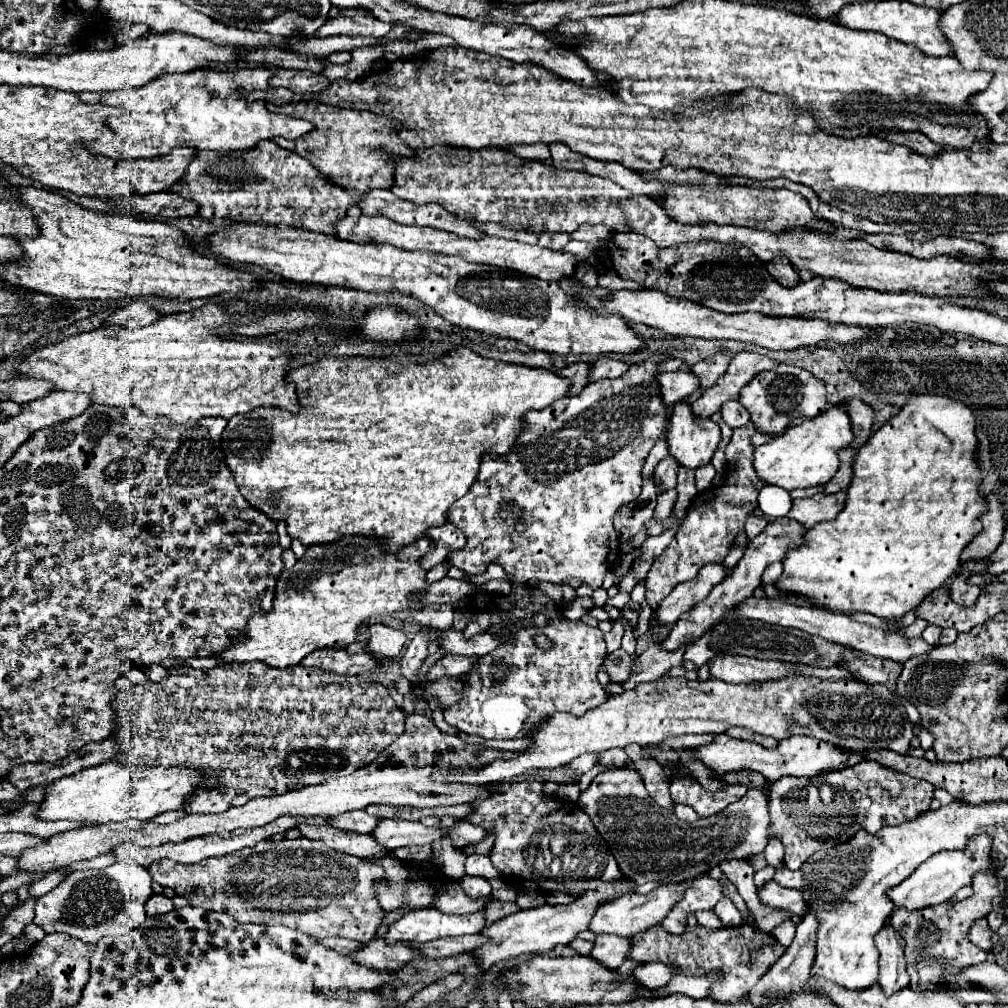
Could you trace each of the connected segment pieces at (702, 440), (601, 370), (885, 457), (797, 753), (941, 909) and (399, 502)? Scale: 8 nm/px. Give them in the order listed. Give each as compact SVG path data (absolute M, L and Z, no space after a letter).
M676 402L668 428L668 452L686 468L710 462L720 442L720 428L712 418L694 418L690 404Z
M598 358L594 362L592 374L590 374L590 382L600 380L600 378L620 378L622 374L626 374L630 366L626 362L620 360L612 360L612 358Z
M942 394L912 396L906 402L906 406L896 416L892 416L880 430L876 430L870 436L870 440L866 442L866 446L860 448L858 458L854 460L854 466L852 466L854 482L848 488L844 510L838 514L838 518L834 522L822 522L822 524L816 524L814 528L810 528L806 532L804 546L798 550L790 550L786 554L786 558L782 560L784 574L776 582L776 588L780 588L782 592L788 592L788 594L806 596L812 602L816 602L818 606L824 606L834 612L862 610L862 612L870 612L880 618L902 618L906 612L914 610L922 602L922 598L926 598L926 594L930 594L932 590L946 584L952 578L952 574L956 572L956 568L960 566L962 550L966 548L968 542L972 542L972 538L978 534L978 530L982 530L982 522L978 522L978 518L982 514L986 514L986 510L988 510L986 496L982 496L978 490L978 486L982 484L982 468L980 468L978 456L976 456L978 454L978 438L976 438L974 426L976 426L976 420L974 420L970 406L960 400L952 400Z
M720 734L714 738L712 744L700 746L694 750L694 756L700 758L712 772L736 772L742 768L750 768L760 772L768 782L776 782L782 776L804 776L804 778L814 778L822 774L828 768L840 768L848 762L850 754L844 752L842 748L810 738L810 736L790 736L778 742L776 748L764 748L754 742L744 742L744 740L734 740L728 738L726 734Z
M978 873L972 879L973 895L960 902L944 902L938 906L926 906L926 910L894 910L890 914L890 926L894 926L900 936L906 940L906 962L908 962L908 974L910 974L910 986L914 990L942 990L942 986L938 986L938 978L942 978L940 974L940 966L930 966L926 964L924 958L928 956L936 956L936 958L946 958L954 968L958 966L970 966L970 964L978 964L982 960L988 960L988 954L984 950L980 950L978 946L974 946L968 940L968 932L972 928L972 924L976 920L986 917L992 911L991 901L994 897L1000 895L998 889L998 881L994 875Z
M462 346L460 352L450 352L442 358L432 358L426 364L412 364L410 360L396 360L396 358L376 358L376 356L348 356L348 358L320 358L310 364L302 364L290 370L290 382L298 388L298 402L302 404L300 412L288 412L278 408L258 408L248 414L236 414L228 420L228 426L222 434L222 446L226 452L226 464L234 474L242 496L258 510L262 510L270 520L284 520L288 526L288 534L292 538L300 538L304 546L310 544L324 544L334 542L344 534L364 534L364 536L380 536L388 538L386 550L400 550L426 534L428 528L442 526L446 522L446 514L450 506L470 492L474 478L478 478L480 460L484 454L510 454L518 434L522 434L522 414L528 410L542 410L564 398L570 390L570 380L558 376L544 368L530 368L520 364L508 364L492 358L484 358L470 348Z

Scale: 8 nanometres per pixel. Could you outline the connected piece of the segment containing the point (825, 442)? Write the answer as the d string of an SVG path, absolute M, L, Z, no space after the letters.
M834 404L822 412L820 418L802 420L800 424L788 428L782 436L772 438L764 446L758 446L754 452L754 468L764 482L782 486L786 490L826 484L840 466L838 452L848 448L852 440L854 432L850 426L848 410L844 404Z

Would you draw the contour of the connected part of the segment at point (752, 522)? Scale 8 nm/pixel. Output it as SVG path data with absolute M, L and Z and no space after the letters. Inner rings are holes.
M750 515L746 520L744 529L746 531L747 537L752 539L760 534L760 532L762 532L766 526L766 520L758 518L755 515Z

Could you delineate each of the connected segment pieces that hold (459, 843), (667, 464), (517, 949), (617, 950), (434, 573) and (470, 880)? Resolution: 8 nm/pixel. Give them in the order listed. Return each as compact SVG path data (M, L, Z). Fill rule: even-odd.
M456 820L456 824L450 830L452 842L456 848L466 848L470 844L478 844L484 840L484 830L480 826L470 826L466 822Z
M670 454L658 462L654 476L660 480L662 490L676 488L676 472L678 472L678 462L674 462L674 458L670 458Z
M618 878L618 882L600 884L598 890L582 892L570 904L558 904L558 906L544 904L538 908L530 908L530 910L518 910L498 922L494 922L490 928L484 928L482 934L486 934L490 940L482 948L474 950L474 954L480 956L484 970L488 970L496 962L510 960L520 954L546 954L546 952L554 950L556 944L570 944L580 932L588 930L590 918L594 918L594 914L600 906L604 906L606 902L614 902L614 900L622 898L624 894L632 894L634 888L636 888L634 880Z
M600 934L594 940L594 950L590 952L592 958L600 960L608 968L618 968L626 960L626 954L630 952L632 938L618 938L616 934Z
M447 561L441 562L434 566L426 575L426 581L428 584L432 584L444 578L447 575L447 572L450 568L450 565Z
M462 876L460 886L470 898L488 898L492 894L490 882L480 876Z

